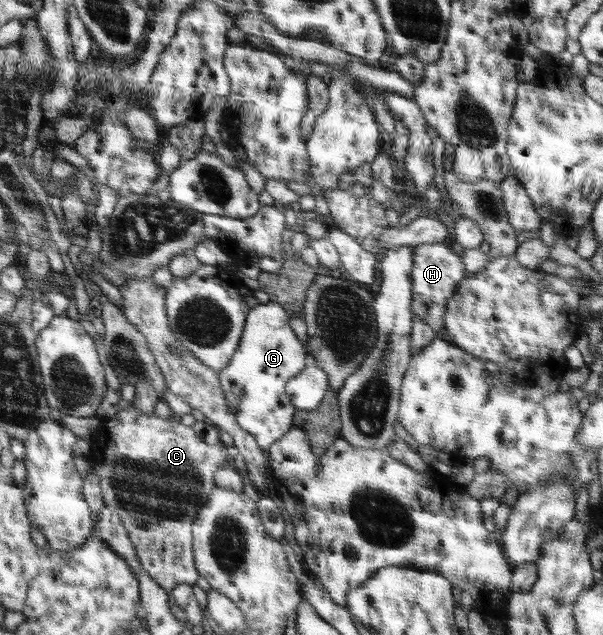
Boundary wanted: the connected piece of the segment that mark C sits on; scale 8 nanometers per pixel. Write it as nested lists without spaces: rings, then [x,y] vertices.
[[[132,404],[120,409],[113,420],[102,420],[91,443],[93,451],[87,460],[93,473],[99,477],[102,499],[118,515],[148,575],[167,591],[178,584],[196,584],[199,573],[194,563],[191,526],[196,513],[218,487],[216,473],[229,463],[226,448],[202,441],[192,427],[182,425],[177,418],[164,421],[155,414],[140,413]]]

